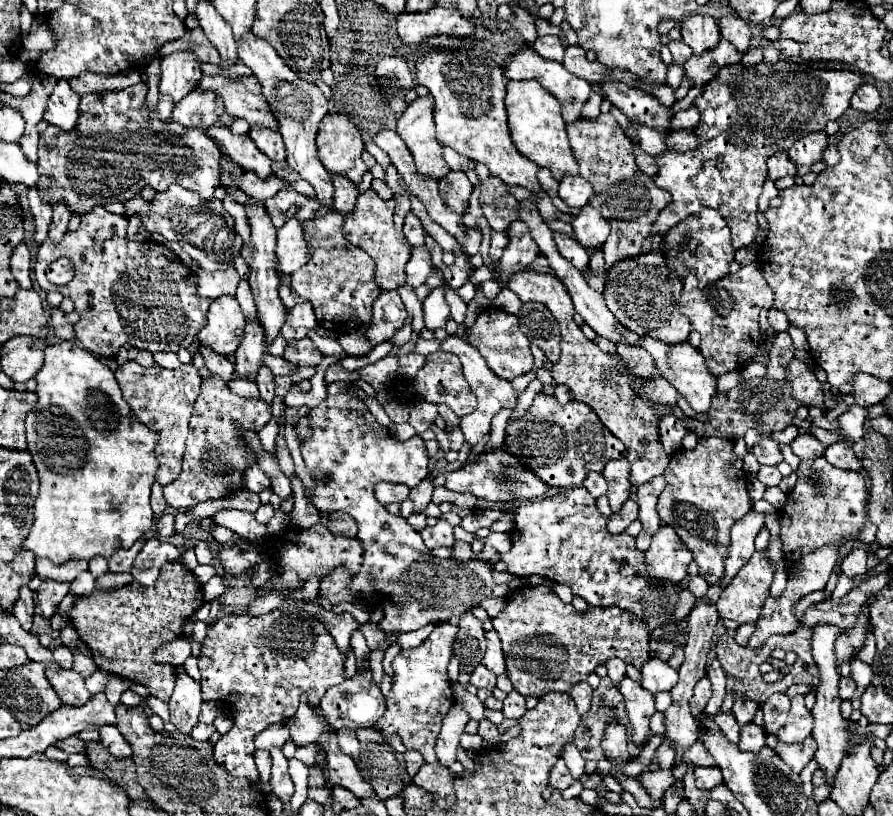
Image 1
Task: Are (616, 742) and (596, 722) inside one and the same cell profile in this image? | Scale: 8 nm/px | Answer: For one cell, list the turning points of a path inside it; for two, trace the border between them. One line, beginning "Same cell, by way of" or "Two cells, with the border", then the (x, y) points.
Two cells, with the border (607, 759), (607, 754), (604, 752), (604, 749), (602, 748), (602, 742), (608, 724), (618, 723), (624, 725), (629, 730)

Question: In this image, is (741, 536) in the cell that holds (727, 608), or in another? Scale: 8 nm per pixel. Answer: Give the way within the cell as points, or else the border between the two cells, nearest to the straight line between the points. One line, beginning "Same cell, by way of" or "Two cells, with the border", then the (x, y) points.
Two cells, with the border (722, 589), (730, 584), (732, 578), (736, 576), (742, 569), (742, 566), (754, 555), (755, 550)

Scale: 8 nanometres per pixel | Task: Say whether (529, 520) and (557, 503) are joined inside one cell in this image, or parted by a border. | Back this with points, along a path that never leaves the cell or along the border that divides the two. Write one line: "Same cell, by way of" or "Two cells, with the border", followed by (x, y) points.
Same cell, by way of (542, 511)

